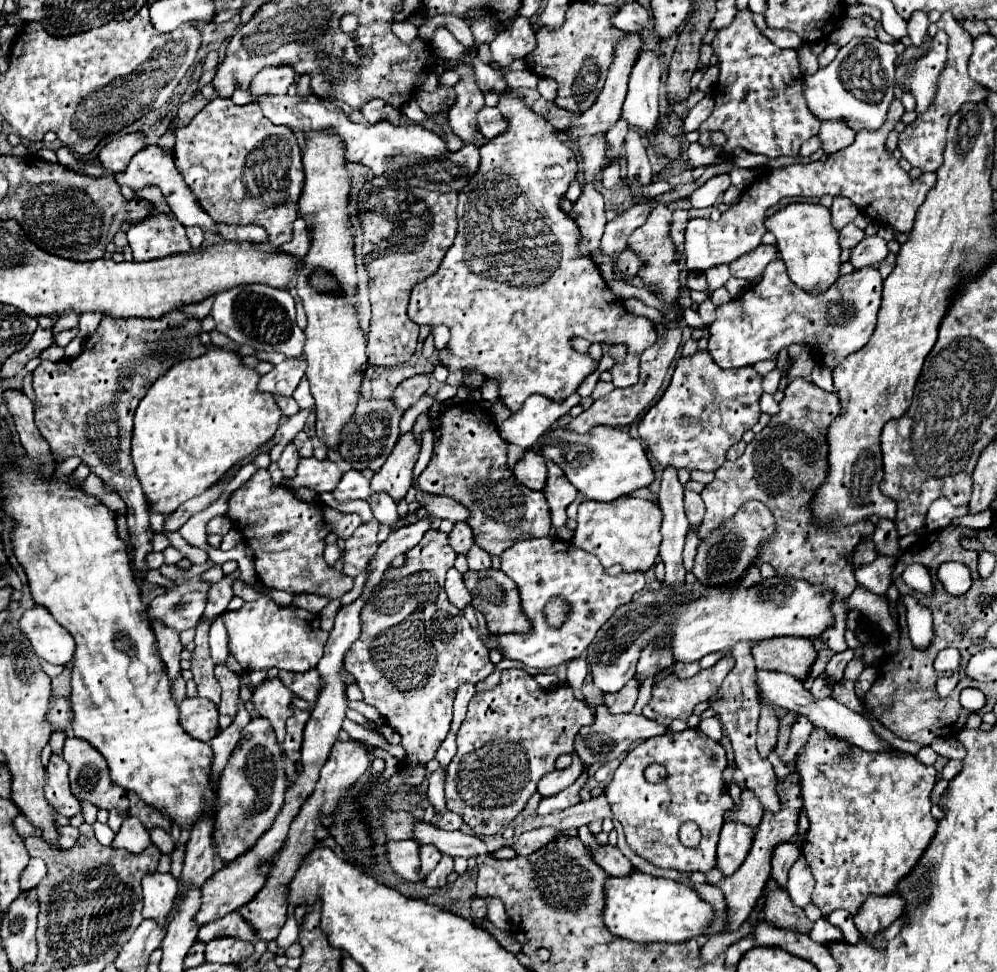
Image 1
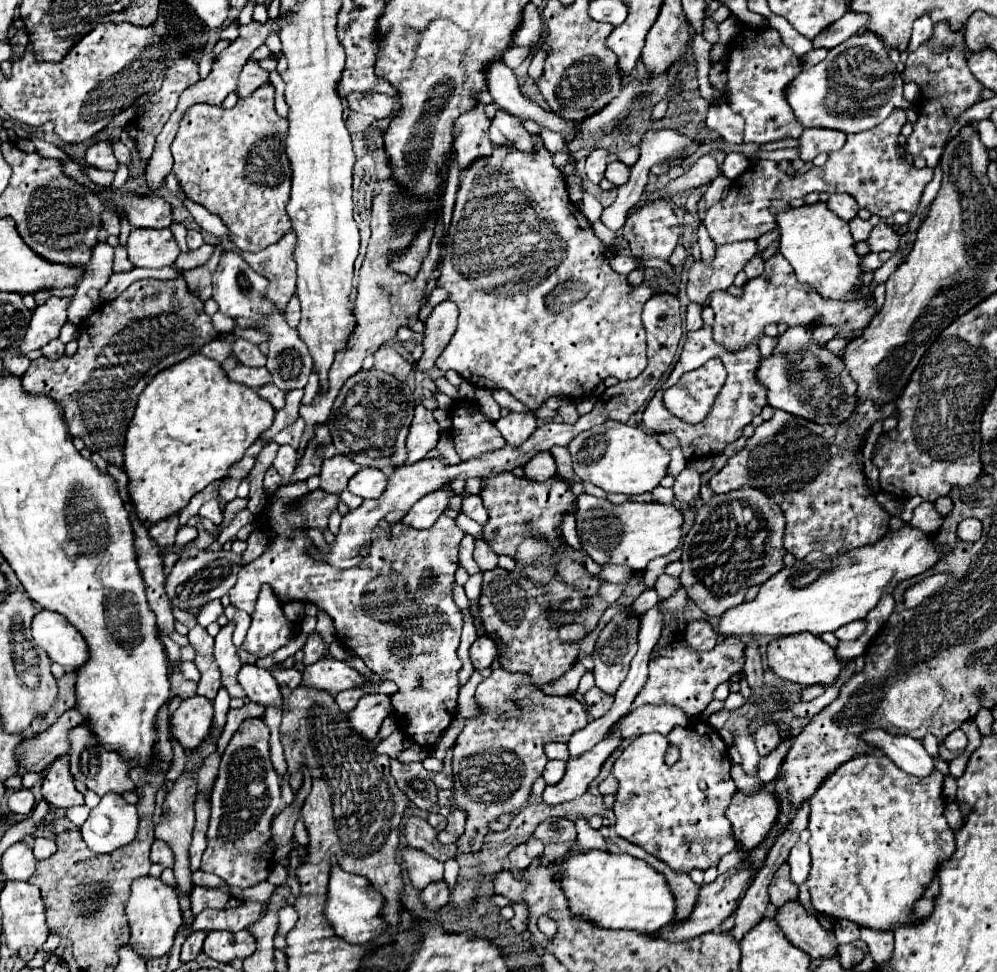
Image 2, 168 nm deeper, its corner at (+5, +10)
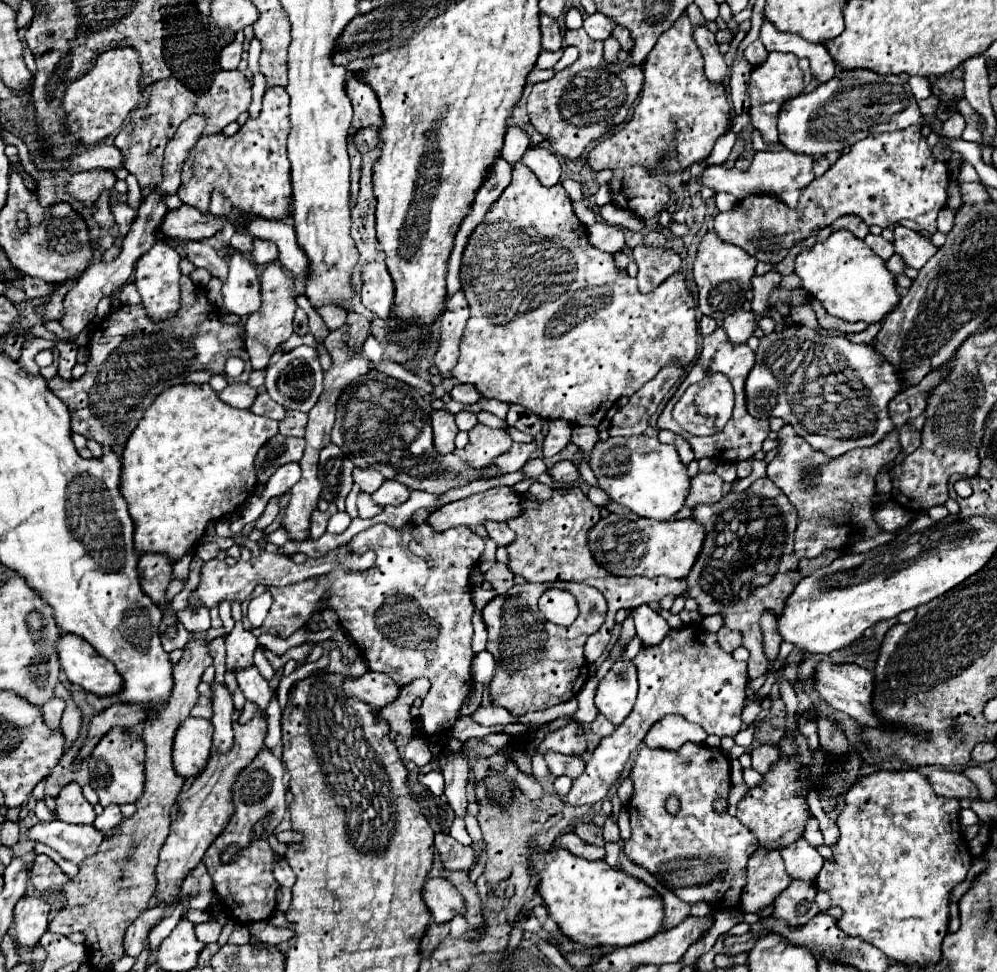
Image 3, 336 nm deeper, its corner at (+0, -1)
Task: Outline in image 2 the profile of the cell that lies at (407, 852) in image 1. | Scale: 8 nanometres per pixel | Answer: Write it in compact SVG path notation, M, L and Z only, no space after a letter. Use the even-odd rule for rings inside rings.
M406 848L402 854L404 854L404 866L408 868L408 876L410 876L410 882L414 884L414 888L422 890L428 884L438 882L438 880L444 878L442 876L444 874L444 864L434 860L428 854L424 854L422 850Z

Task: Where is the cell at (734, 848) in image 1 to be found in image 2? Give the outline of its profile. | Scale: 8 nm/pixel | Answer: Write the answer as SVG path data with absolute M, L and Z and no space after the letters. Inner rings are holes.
M770 790L754 792L754 796L736 792L726 810L726 818L732 822L738 846L748 850L760 846L774 828L778 812L778 798Z

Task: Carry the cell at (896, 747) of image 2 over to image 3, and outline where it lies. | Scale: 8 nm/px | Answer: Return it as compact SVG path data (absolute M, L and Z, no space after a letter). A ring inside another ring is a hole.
M931 769L927 781L933 787L935 795L955 797L955 799L961 799L961 797L967 797L967 799L969 797L979 797L977 787L967 777L963 777L961 773L955 773L955 771Z

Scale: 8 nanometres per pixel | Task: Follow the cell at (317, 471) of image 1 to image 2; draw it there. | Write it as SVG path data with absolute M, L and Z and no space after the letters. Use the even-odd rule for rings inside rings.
M334 456L322 464L320 488L330 494L340 494L348 486L350 476L354 476L354 472L360 472L360 470L362 466L354 464L354 460L350 460L348 456Z

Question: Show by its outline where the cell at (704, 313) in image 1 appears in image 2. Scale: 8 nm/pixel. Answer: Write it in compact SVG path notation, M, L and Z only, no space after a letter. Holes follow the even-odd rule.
M732 242L716 246L716 256L710 264L694 262L688 272L688 298L700 306L710 304L710 292L728 290L734 276L746 266L746 262L756 254L756 242Z

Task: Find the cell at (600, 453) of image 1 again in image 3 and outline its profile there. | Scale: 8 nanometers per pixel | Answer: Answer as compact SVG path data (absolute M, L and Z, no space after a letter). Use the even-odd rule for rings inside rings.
M635 435L635 437L609 437L607 441L597 441L589 455L589 467L593 469L599 487L619 505L629 507L633 513L641 517L651 517L657 521L669 521L681 507L689 491L689 477L687 469L683 467L675 447L659 443L655 437L647 435Z

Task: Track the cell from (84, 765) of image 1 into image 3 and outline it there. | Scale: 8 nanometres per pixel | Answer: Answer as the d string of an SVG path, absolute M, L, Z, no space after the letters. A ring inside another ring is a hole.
M115 727L103 739L95 745L91 757L87 759L89 775L91 775L91 787L101 799L101 805L107 807L109 803L135 803L143 795L145 785L145 773L143 773L143 741L137 733L131 733L129 729Z

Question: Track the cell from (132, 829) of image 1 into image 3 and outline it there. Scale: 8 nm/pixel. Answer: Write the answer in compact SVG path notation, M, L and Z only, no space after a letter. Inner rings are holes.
M107 805L107 807L103 809L103 813L95 817L93 827L95 827L103 837L113 837L115 831L121 827L121 821L123 821L123 813L121 813L119 805Z

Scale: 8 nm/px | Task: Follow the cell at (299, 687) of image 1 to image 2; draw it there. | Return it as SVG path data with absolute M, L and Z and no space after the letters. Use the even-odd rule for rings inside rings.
M322 658L316 664L308 666L304 670L304 686L328 690L330 694L338 694L342 690L350 690L362 684L368 684L360 672L356 672L352 666L348 666L342 660L334 658Z

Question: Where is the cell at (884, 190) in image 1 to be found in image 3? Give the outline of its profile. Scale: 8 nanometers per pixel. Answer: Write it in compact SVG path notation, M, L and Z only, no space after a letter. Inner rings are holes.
M907 127L891 135L873 135L855 143L831 169L809 183L797 209L789 209L775 195L747 195L731 211L713 219L719 239L733 243L757 257L757 261L779 263L787 249L811 235L815 227L827 227L841 215L859 215L867 225L889 227L903 219L915 221L923 231L935 233L935 219L947 201L949 171L945 163L933 161L921 127Z

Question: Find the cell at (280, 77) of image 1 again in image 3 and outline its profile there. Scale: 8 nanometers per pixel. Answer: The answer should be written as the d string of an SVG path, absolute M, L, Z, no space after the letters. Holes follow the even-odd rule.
M219 71L213 79L213 83L203 89L201 93L195 93L187 89L179 79L167 77L155 83L147 103L139 105L135 111L131 111L127 123L115 137L115 147L119 147L125 155L125 167L129 173L133 173L139 181L139 187L155 185L161 179L161 167L163 167L163 149L167 139L175 133L179 123L187 119L191 113L203 113L207 115L207 127L203 133L217 133L231 121L235 121L241 113L245 113L251 105L251 83L247 77L239 71Z

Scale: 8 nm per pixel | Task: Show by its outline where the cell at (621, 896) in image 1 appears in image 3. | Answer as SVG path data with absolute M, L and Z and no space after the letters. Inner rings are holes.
M553 847L533 859L533 869L539 873L539 893L545 899L547 911L561 931L587 947L623 947L657 935L663 927L665 907L661 895L627 875L621 869L609 867L605 861L587 861L571 855L567 849Z

